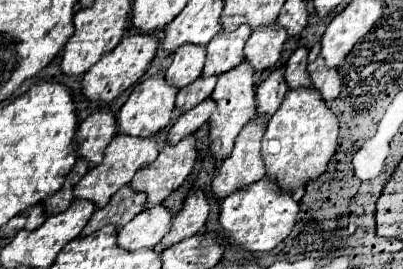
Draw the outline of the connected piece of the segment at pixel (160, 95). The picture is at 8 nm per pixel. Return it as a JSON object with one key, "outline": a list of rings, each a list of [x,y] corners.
{"outline":[[[156,74],[156,76],[150,76],[146,80],[142,80],[140,84],[134,86],[130,98],[124,102],[124,106],[120,108],[120,112],[116,114],[116,124],[118,124],[118,130],[116,134],[128,134],[128,136],[140,136],[140,138],[148,138],[148,136],[154,136],[158,134],[160,130],[164,130],[170,122],[170,116],[172,116],[172,110],[174,110],[174,98],[176,98],[176,92],[166,80],[164,80],[164,74]]]}

